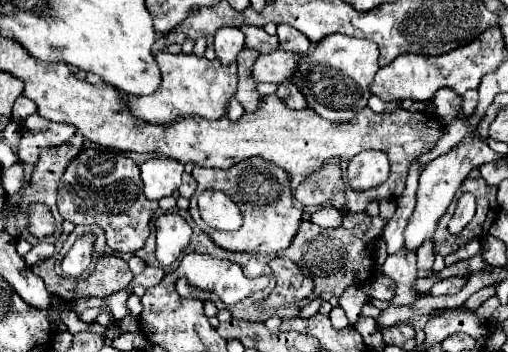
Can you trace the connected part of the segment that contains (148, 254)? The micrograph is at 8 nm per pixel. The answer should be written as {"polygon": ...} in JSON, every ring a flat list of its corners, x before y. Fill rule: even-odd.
{"polygon":[[151,219,149,225,150,237,148,237,148,241,146,241,146,245,144,245,144,249,140,249,140,251,136,251,134,255,140,257,140,259,144,259,144,261,146,261,146,265,150,265,150,267,162,267,162,265,160,265,160,263,156,261,156,255,155,255,156,230,153,222,154,219]]}

